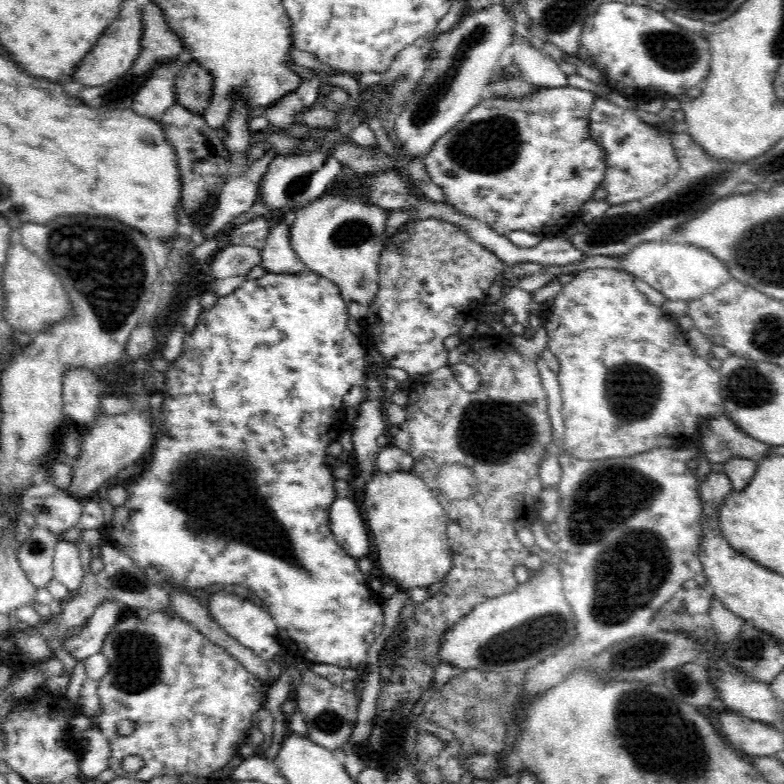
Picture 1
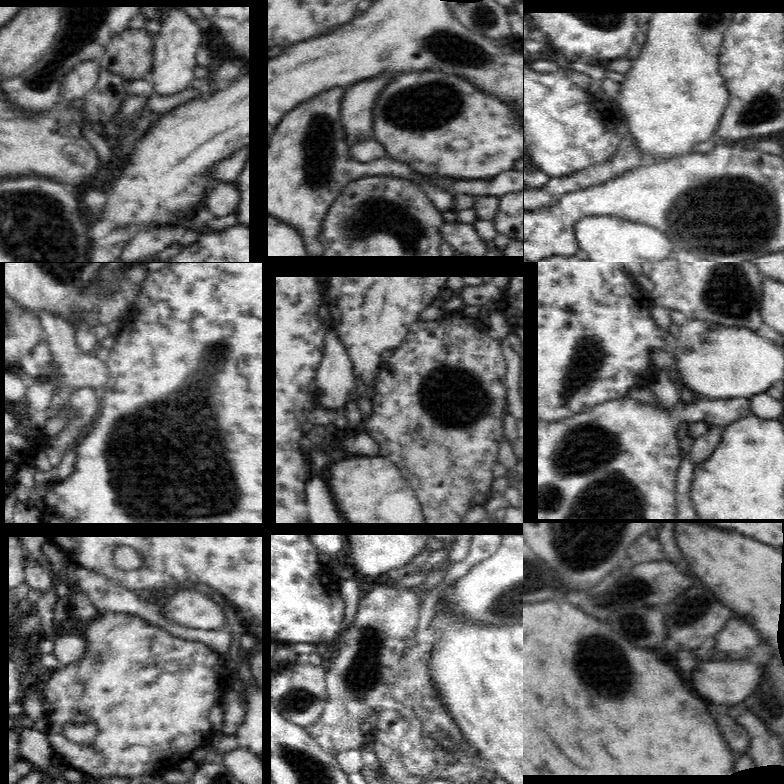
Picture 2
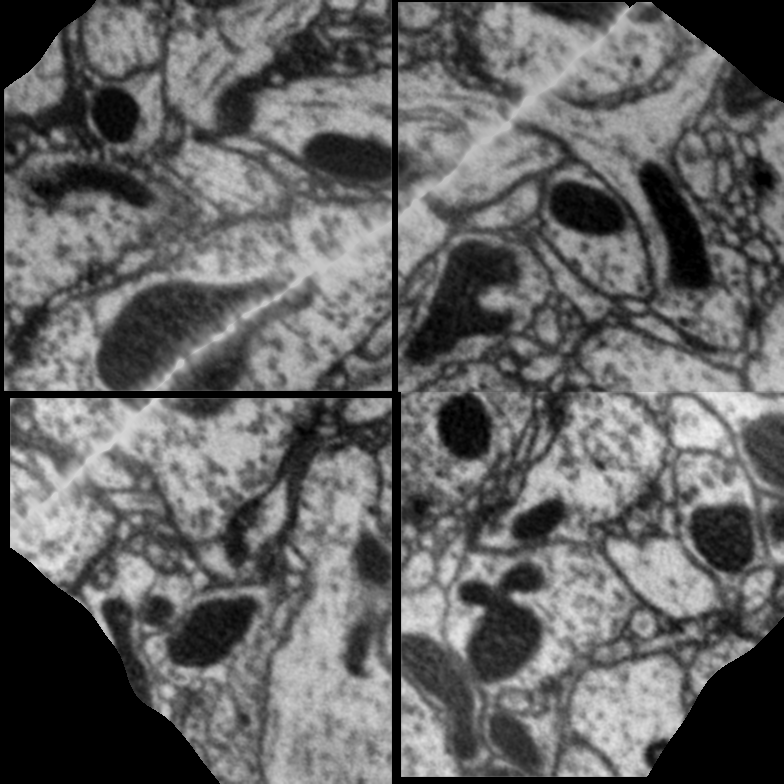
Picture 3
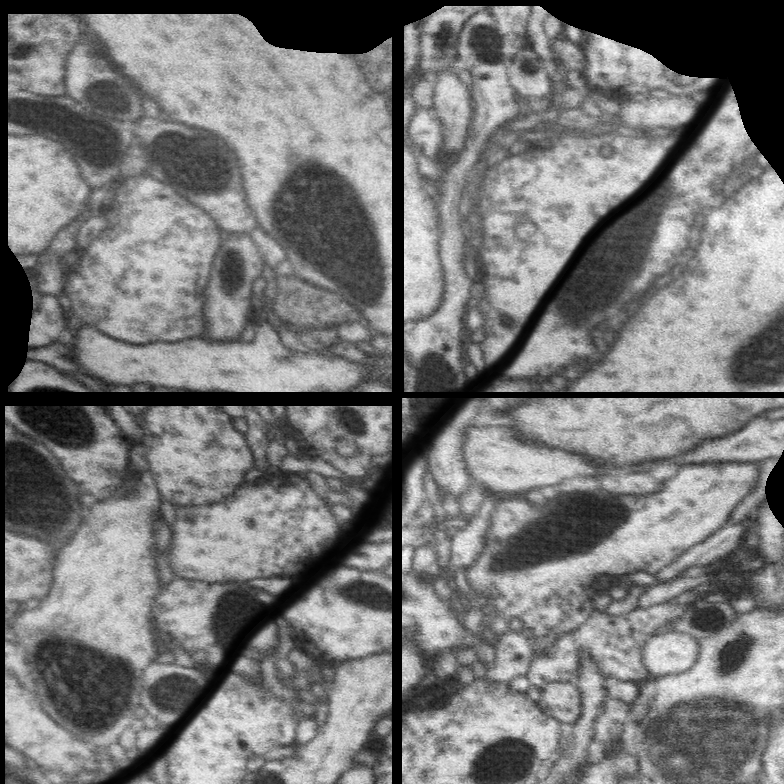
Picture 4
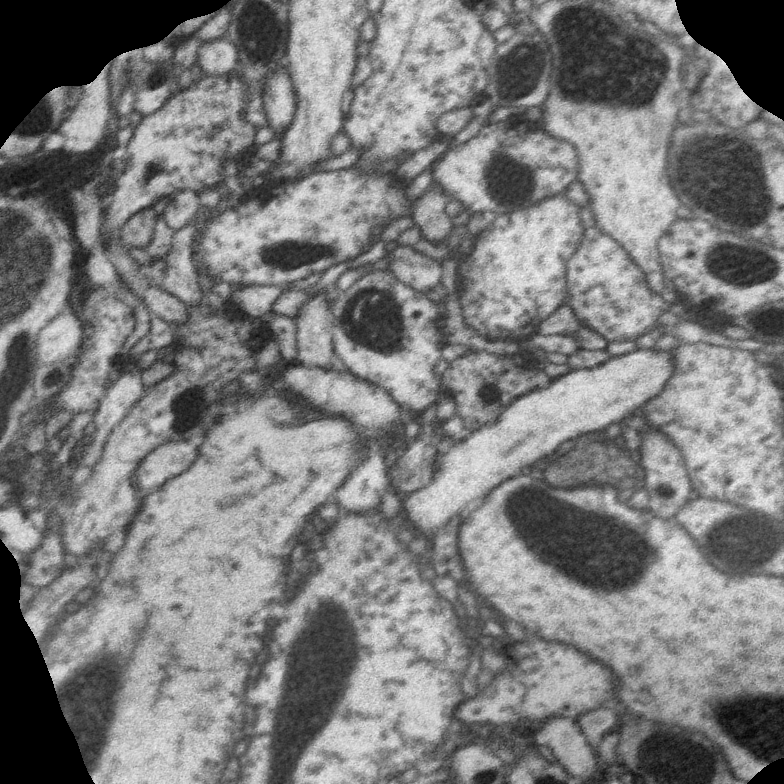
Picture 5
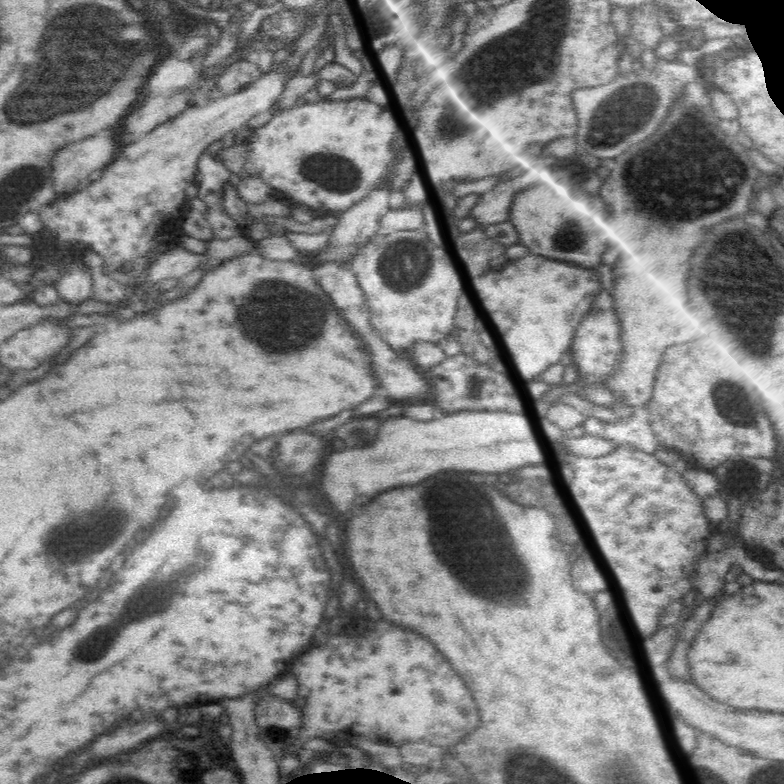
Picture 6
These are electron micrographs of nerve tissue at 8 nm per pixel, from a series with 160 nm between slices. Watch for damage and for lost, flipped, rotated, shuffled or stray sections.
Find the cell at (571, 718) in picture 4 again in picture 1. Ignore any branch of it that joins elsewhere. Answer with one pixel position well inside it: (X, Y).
(194, 84)

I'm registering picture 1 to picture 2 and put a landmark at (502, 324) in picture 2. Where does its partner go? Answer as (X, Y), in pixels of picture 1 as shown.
(538, 353)

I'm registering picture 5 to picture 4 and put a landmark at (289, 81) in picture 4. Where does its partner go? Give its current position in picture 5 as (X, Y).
(699, 661)

